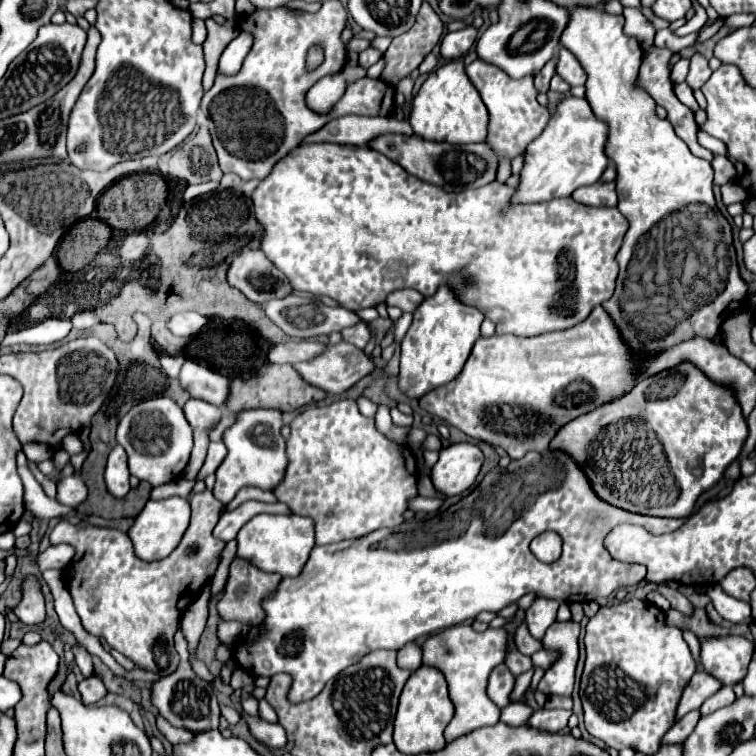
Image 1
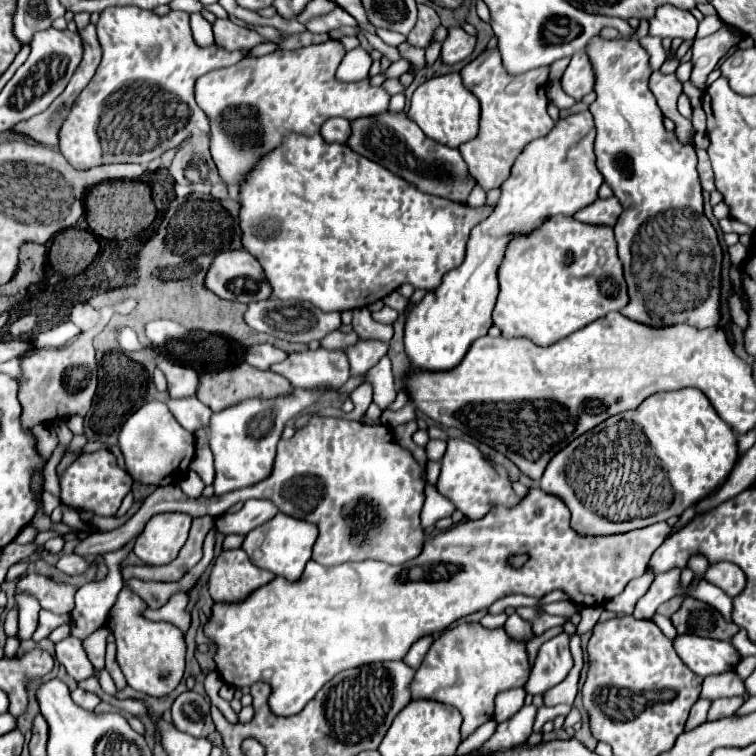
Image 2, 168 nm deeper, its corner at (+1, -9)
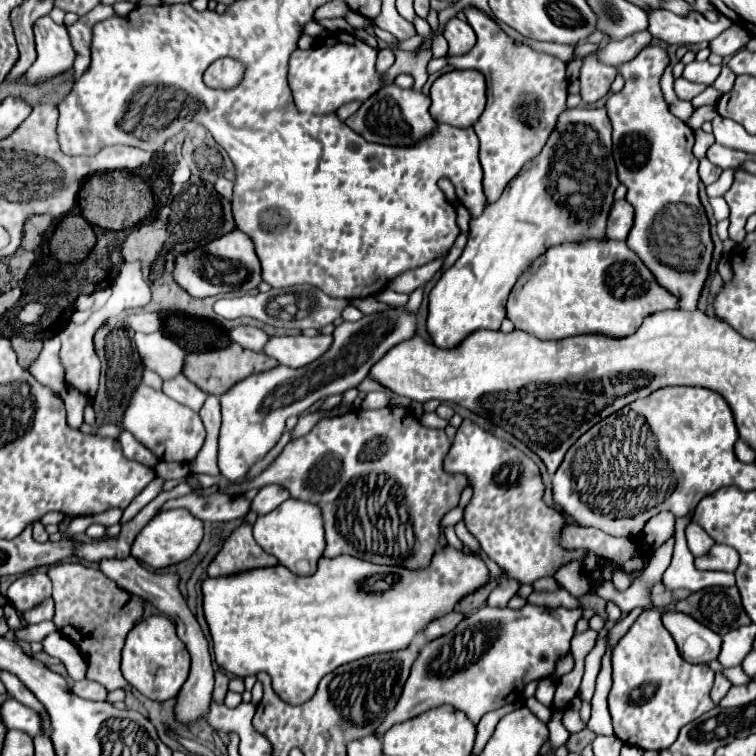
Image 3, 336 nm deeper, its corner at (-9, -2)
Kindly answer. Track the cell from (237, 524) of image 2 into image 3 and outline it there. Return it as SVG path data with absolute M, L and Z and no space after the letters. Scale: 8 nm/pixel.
M268 485L262 487L260 493L254 497L252 501L252 511L256 511L258 515L270 513L272 509L276 509L280 503L284 503L288 499L288 489L286 487L278 487L278 485Z

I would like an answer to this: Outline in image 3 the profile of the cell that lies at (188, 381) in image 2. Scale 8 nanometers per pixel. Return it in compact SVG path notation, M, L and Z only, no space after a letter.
M136 333L134 335L136 351L142 359L144 369L158 373L162 379L172 379L182 373L184 367L184 349L178 347L172 339L156 333Z

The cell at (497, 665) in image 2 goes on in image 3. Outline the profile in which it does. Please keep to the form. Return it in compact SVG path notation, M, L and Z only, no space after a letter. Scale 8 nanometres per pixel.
M530 603L522 609L480 607L476 613L464 617L454 631L428 641L420 649L392 715L384 717L374 737L382 737L392 725L446 703L464 711L472 723L478 723L488 711L518 701L530 681L550 677L558 659L570 653L570 639L582 611L582 607L552 609Z

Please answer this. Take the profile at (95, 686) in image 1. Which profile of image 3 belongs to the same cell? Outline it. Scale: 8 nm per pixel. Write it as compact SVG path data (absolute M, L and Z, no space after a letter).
M76 681L72 685L72 693L82 697L82 699L90 699L90 701L106 701L106 695L108 691L104 687L100 687L100 683L94 683L94 681Z

